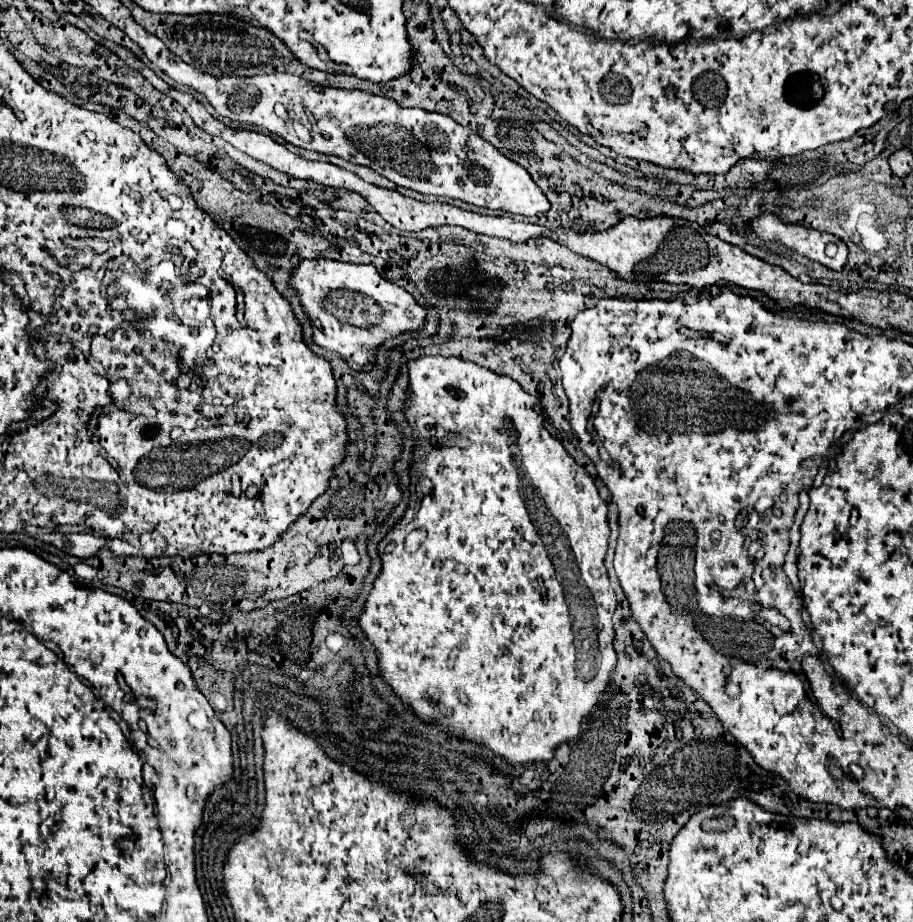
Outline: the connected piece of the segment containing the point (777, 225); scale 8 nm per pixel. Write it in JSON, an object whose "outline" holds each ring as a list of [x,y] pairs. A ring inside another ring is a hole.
{"outline":[[[766,211],[760,213],[758,217],[752,217],[748,221],[748,227],[758,239],[788,245],[790,249],[802,253],[804,257],[808,257],[812,261],[826,265],[828,269],[840,271],[846,263],[848,249],[836,235],[822,233],[822,231],[812,229],[812,227],[804,227],[802,223],[786,223],[786,221],[782,221],[780,215],[766,213]],[[828,243],[838,245],[838,251],[834,257],[826,255]]]}

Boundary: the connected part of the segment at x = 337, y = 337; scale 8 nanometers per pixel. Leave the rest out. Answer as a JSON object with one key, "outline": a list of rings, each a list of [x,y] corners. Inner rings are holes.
{"outline":[[[302,259],[290,273],[290,287],[296,291],[300,305],[310,319],[310,325],[314,329],[314,335],[312,335],[314,343],[326,351],[338,353],[344,361],[348,361],[348,365],[354,371],[372,369],[370,363],[374,361],[374,351],[378,345],[382,345],[388,337],[400,335],[402,331],[420,329],[426,317],[426,309],[418,305],[406,289],[384,279],[374,265],[352,265],[344,261],[334,261],[334,259]],[[330,291],[336,291],[336,315],[324,311],[324,301],[328,299]]]}

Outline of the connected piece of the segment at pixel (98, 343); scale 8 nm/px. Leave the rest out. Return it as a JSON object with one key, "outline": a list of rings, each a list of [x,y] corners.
{"outline":[[[98,332],[91,338],[90,354],[105,368],[108,368],[111,359],[118,353],[115,353],[111,340],[105,334]]]}

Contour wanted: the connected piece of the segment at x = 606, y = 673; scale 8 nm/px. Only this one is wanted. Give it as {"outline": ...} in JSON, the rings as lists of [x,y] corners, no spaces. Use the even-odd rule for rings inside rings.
{"outline":[[[442,355],[418,357],[414,361],[408,361],[408,379],[408,393],[402,413],[406,417],[406,423],[412,427],[412,435],[416,441],[410,465],[410,503],[404,517],[392,529],[388,529],[386,537],[378,543],[382,569],[364,603],[358,625],[376,649],[378,671],[384,683],[392,687],[394,695],[404,705],[412,707],[414,715],[422,723],[438,727],[442,733],[446,733],[448,739],[464,739],[488,747],[494,755],[502,757],[512,767],[526,763],[548,763],[554,759],[554,751],[558,745],[578,737],[582,719],[592,713],[600,695],[606,693],[606,689],[610,687],[610,677],[616,667],[612,625],[616,597],[604,567],[604,555],[610,537],[608,505],[598,495],[598,489],[588,471],[566,453],[560,435],[548,431],[550,425],[540,397],[526,393],[522,385],[514,379],[498,375],[472,361]],[[418,527],[424,527],[428,531],[426,541],[416,553],[404,553],[402,543],[406,535]]]}

